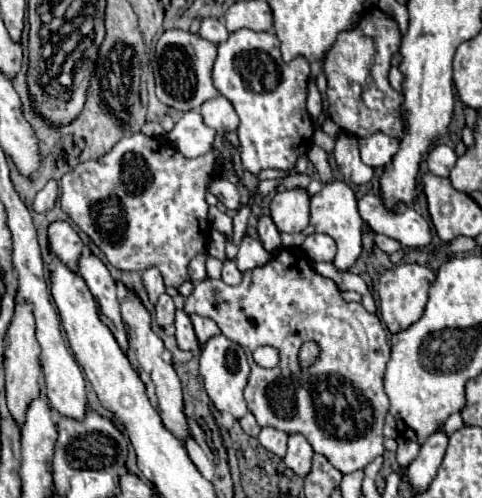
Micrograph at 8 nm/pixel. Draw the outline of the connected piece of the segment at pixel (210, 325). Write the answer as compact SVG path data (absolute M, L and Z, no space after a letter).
M191 314L191 322L195 326L195 332L197 332L197 338L199 342L207 342L207 338L211 338L211 334L219 334L219 326L211 320L211 318L205 318L205 316L199 316L199 314Z

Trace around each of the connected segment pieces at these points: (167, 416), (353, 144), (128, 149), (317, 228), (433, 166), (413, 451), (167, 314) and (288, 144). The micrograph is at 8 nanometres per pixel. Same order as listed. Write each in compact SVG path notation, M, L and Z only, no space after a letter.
M127 290L125 298L121 300L121 316L127 328L127 336L129 336L129 350L127 350L127 358L133 366L133 370L139 374L139 378L143 380L145 388L147 388L147 396L151 406L157 410L157 414L161 416L163 426L179 440L187 440L189 438L189 424L187 424L187 416L183 412L183 396L181 396L181 382L179 376L175 374L173 366L169 362L163 360L163 340L153 332L151 328L151 314L149 310L143 306L141 298L137 296L135 290Z
M341 132L337 136L337 144L335 144L333 156L335 156L335 160L339 164L339 170L343 172L347 182L367 184L373 178L373 168L363 164L361 156L359 156L359 146L357 146L357 138L355 136Z
M137 132L121 138L99 160L81 162L75 168L71 168L67 174L63 174L61 208L101 248L101 252L115 268L143 272L149 266L157 266L165 284L179 288L185 280L189 280L187 274L189 260L197 252L205 250L209 238L211 226L207 220L209 206L205 202L205 186L211 182L211 174L217 162L233 160L233 156L235 156L235 148L225 136L219 148L213 148L199 158L185 158L165 138L149 138Z
M331 180L331 182L323 184L323 190L311 198L311 222L309 222L309 226L298 234L282 233L282 246L301 246L305 238L308 235L315 234L315 232L329 234L337 242L337 256L333 260L333 266L337 270L349 270L361 254L361 226L363 226L363 220L359 218L359 212L357 212L355 192L351 190L351 186L347 182Z
M439 144L439 146L435 146L435 148L429 152L429 156L427 156L427 166L429 166L429 170L431 170L433 174L437 174L437 176L449 176L455 160L457 160L455 150L449 148L449 146L445 146L445 144Z
M403 436L397 438L397 462L401 468L407 468L409 462L417 456L419 452L419 444L413 440L407 440Z
M169 294L159 296L159 300L155 304L155 310L157 310L155 320L157 320L159 326L167 328L167 326L173 324L173 320L175 320L175 304L173 304L173 298Z
M249 28L235 30L229 34L225 42L217 46L217 60L213 66L213 84L215 88L233 104L239 116L239 142L241 142L241 160L243 166L251 174L259 174L261 170L275 168L275 170L291 170L295 160L313 144L313 120L307 112L305 98L307 98L307 82L309 82L309 60L303 56L285 62L279 52L279 38L273 32L255 32Z

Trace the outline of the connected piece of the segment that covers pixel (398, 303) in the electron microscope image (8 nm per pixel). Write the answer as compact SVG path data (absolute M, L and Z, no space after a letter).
M399 264L387 270L379 278L379 300L381 300L381 318L387 324L389 332L395 334L399 330L405 330L413 322L417 322L423 316L425 304L427 304L427 290L433 282L433 272L427 266L421 264Z

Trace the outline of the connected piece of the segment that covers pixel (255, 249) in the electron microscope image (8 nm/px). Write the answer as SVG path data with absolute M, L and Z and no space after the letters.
M245 234L239 244L239 254L235 258L239 270L247 272L247 270L267 264L269 260L271 260L271 254L257 242L257 238L251 238L249 234Z

